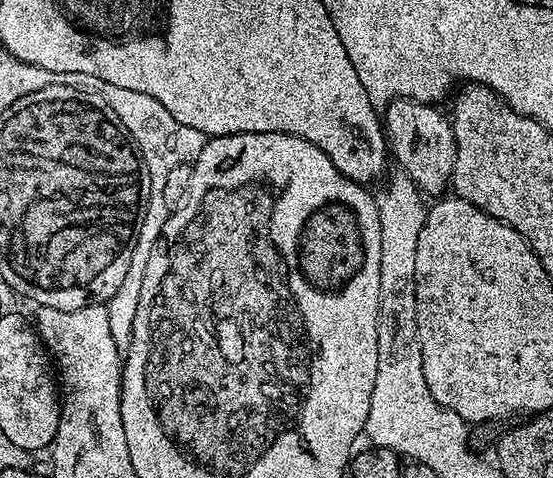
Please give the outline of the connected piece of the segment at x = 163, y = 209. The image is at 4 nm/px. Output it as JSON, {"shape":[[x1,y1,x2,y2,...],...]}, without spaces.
{"shape":[[104,82,101,83,100,93,108,108,112,108,116,116,120,116,120,124,134,141,134,147,138,149,138,155,142,157,150,173,150,199,144,212,144,220,138,229,132,264,128,264,128,272,124,275,120,288,116,288,116,296,112,296,109,302,105,303,116,348,119,352,125,352,130,348,132,324,136,324,140,284,144,284,144,268,148,268,148,256,152,256,152,248,162,235,164,224,172,213,168,204,164,204,164,180,168,177,168,172,172,172,172,168,180,168,180,164,185,162,193,164,200,156,208,136,204,132,196,132,196,128,188,128,188,124,180,124,180,120,176,120,176,116,172,116,172,112,168,112,168,108,160,104,160,100,152,100,152,96,144,96,144,92,132,92,132,88,116,88,116,84]]}

